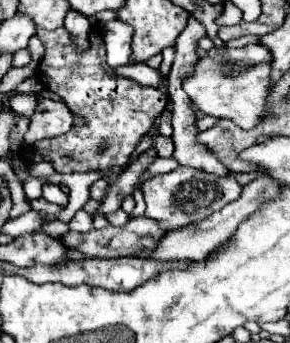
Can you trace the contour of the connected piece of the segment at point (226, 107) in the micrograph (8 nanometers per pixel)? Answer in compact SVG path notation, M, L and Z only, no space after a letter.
M249 44L243 48L223 48L223 50L217 50L215 54L207 54L197 60L193 74L183 80L183 90L189 94L195 110L207 116L215 116L219 120L221 118L231 120L239 128L249 130L267 114L265 100L269 96L269 74L271 74L271 56L267 48L263 48L261 44Z

